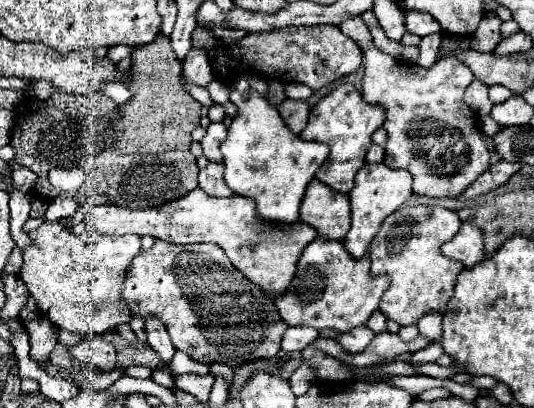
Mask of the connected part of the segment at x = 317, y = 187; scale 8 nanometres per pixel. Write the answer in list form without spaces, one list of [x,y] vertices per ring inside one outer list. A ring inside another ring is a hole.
[[[313,179],[309,183],[309,187],[307,187],[303,203],[301,203],[301,221],[311,225],[313,229],[317,229],[317,233],[321,237],[341,241],[349,231],[349,197],[345,193],[333,191],[325,183]]]

